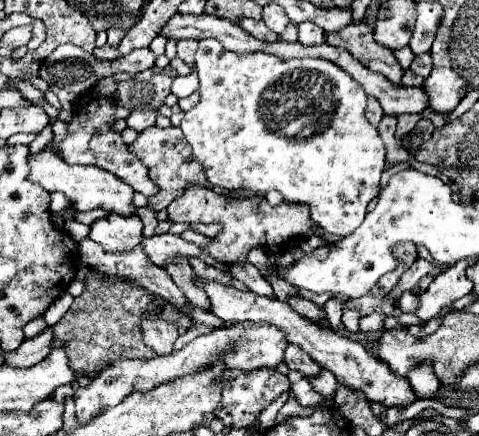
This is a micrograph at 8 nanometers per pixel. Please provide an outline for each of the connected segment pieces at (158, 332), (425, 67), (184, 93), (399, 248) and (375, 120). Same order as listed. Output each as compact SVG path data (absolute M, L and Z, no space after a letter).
M149 315L143 317L143 341L159 355L169 355L173 353L173 343L179 337L177 327L169 325L161 319L153 319Z
M425 53L425 55L417 55L415 59L413 59L413 63L411 63L411 71L413 73L417 73L417 75L423 75L423 77L427 77L429 73L431 73L431 67L433 67L433 61L431 61L431 55L429 53Z
M189 73L185 77L177 75L173 81L173 87L171 87L171 93L181 99L181 97L189 97L193 91L197 91L197 87L199 87L199 79L195 73Z
M397 243L395 245L395 257L399 259L397 271L405 271L407 267L411 267L411 263L415 263L417 247L413 243Z
M369 97L369 103L367 103L367 109L365 109L365 117L371 125L379 125L381 117L383 117L383 109L379 105L379 101L375 97Z

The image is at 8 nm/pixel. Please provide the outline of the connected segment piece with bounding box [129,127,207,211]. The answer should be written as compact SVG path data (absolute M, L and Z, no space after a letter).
M149 127L147 131L141 131L137 135L137 139L129 145L131 153L135 153L145 167L149 169L151 179L157 185L157 195L149 197L147 205L153 211L161 211L165 209L173 199L177 199L179 195L183 195L183 191L191 185L199 185L205 187L207 185L207 177L203 171L203 165L195 159L191 145L183 139L183 133L179 127L167 127L167 129L159 129L159 127Z

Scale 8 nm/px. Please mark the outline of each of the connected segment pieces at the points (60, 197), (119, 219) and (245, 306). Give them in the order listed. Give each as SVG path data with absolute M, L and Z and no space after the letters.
M54 192L50 194L50 209L51 212L57 214L64 214L66 209L71 206L68 199L63 195L63 193Z
M111 213L105 219L99 219L91 225L93 241L107 245L107 251L119 253L119 251L131 251L131 247L137 247L143 239L143 223L137 215L117 215Z
M199 279L203 289L207 291L211 299L211 313L221 317L225 323L237 323L237 321L251 321L251 323L267 323L279 327L289 343L299 345L303 351L307 351L321 367L329 369L339 381L345 385L359 389L369 401L377 401L383 407L407 407L415 401L419 401L419 395L413 391L411 383L407 379L399 379L399 375L391 373L387 363L381 359L369 355L357 341L351 341L339 333L331 333L329 329L321 329L309 319L303 319L299 313L295 313L287 303L255 295L251 291L237 291L233 287L225 287L221 283L205 283Z

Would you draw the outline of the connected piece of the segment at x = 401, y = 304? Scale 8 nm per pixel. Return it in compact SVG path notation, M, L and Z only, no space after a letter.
M405 291L405 293L399 297L397 307L401 309L401 313L415 313L418 308L417 295L413 295L411 291Z

